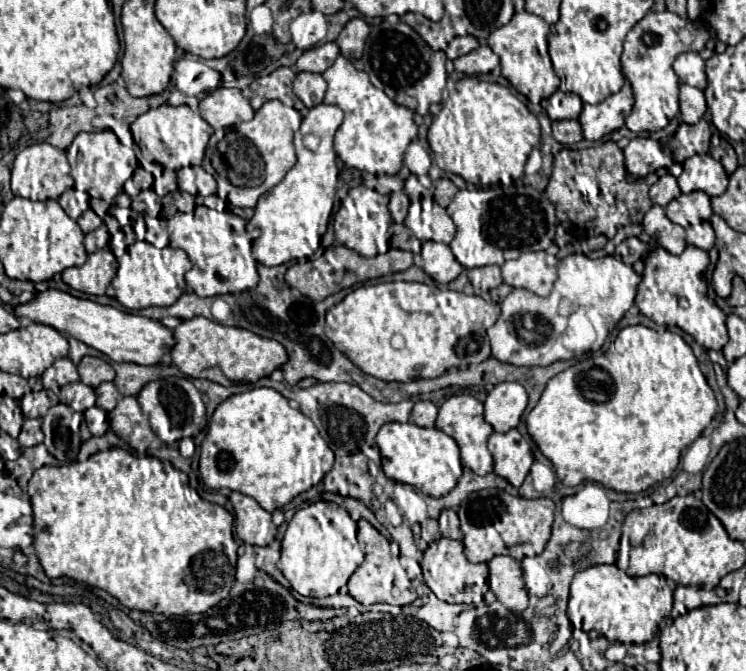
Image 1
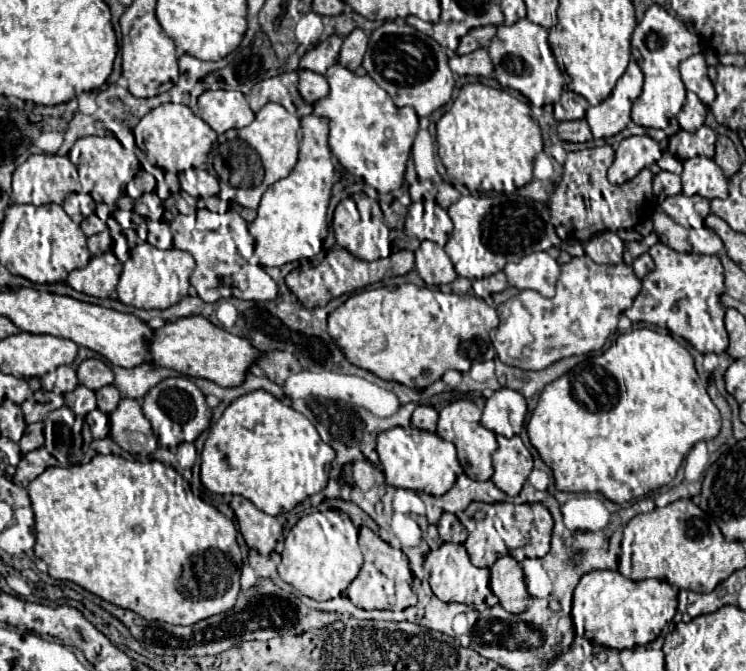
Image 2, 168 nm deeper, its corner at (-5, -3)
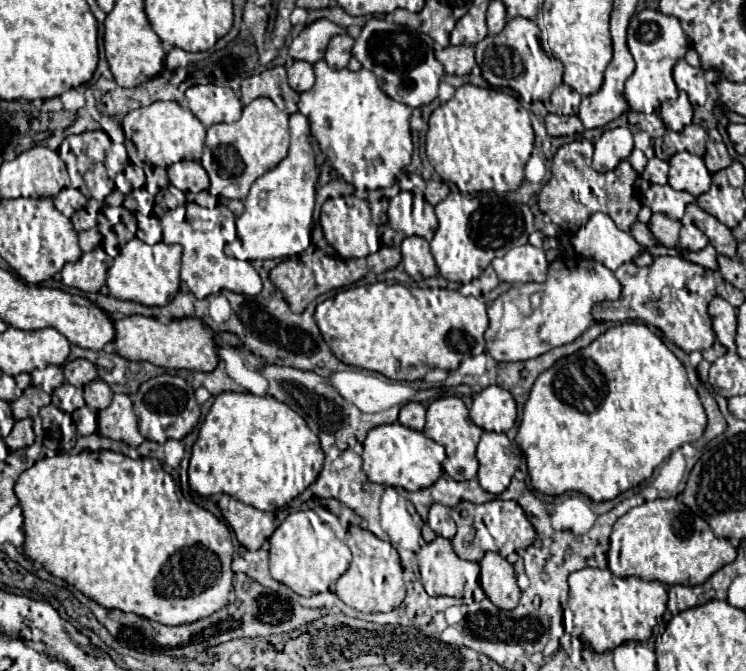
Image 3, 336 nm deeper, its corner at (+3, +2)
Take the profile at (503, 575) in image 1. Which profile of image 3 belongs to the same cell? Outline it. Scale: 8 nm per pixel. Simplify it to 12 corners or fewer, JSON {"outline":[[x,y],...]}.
{"outline":[[487,552],[479,580],[487,598],[513,610],[521,598],[513,566]]}

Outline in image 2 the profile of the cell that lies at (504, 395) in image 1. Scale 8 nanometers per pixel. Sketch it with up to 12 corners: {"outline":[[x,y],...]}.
{"outline":[[495,391],[483,409],[483,427],[497,435],[519,435],[525,397]]}

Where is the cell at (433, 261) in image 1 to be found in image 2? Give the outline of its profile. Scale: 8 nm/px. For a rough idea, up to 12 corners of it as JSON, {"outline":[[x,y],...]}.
{"outline":[[433,241],[415,251],[415,271],[427,287],[457,277],[449,255]]}

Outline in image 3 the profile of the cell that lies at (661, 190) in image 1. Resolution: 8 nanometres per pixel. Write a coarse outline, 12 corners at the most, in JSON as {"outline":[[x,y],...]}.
{"outline":[[651,158],[641,178],[649,184],[667,184],[669,164]]}

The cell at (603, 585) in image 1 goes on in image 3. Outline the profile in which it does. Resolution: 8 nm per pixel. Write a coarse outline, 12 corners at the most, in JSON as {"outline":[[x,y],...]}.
{"outline":[[569,576],[573,636],[595,652],[645,642],[667,608],[659,580]]}

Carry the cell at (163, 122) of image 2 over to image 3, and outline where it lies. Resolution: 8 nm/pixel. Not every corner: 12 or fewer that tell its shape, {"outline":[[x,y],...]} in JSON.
{"outline":[[177,102],[123,118],[129,160],[156,195],[201,158],[207,128]]}

